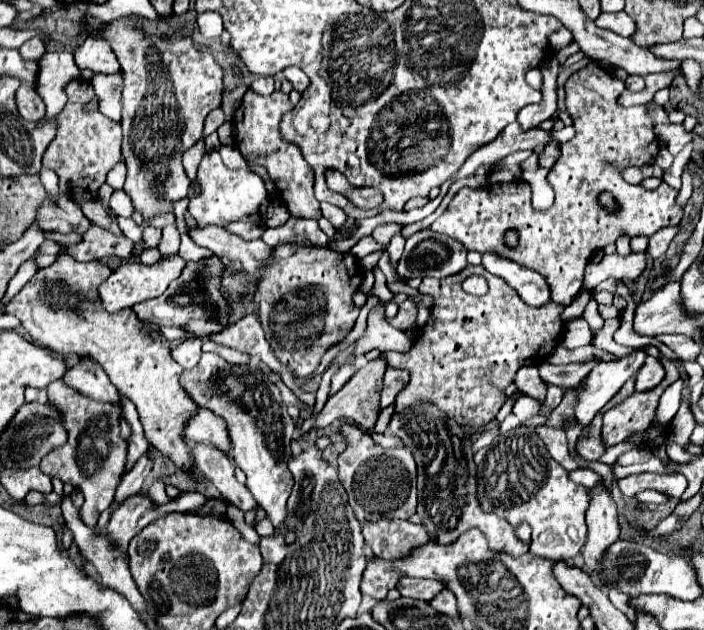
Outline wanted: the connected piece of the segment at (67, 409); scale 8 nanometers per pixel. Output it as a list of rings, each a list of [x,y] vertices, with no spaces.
[[[60,378],[46,386],[48,404],[52,404],[62,414],[62,424],[68,432],[68,440],[64,446],[54,448],[40,462],[42,472],[48,476],[58,476],[62,482],[70,482],[76,490],[80,490],[86,498],[80,508],[82,520],[86,524],[96,524],[102,510],[106,510],[114,502],[114,492],[126,472],[126,456],[128,442],[120,436],[120,408],[112,402],[92,400],[78,390],[66,386]]]

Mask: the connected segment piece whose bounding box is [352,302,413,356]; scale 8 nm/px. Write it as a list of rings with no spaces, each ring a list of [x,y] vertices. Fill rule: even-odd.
[[[384,302],[376,304],[370,314],[368,314],[368,328],[366,334],[356,342],[354,346],[354,356],[362,356],[370,350],[396,350],[396,352],[408,352],[412,347],[413,341],[405,335],[403,331],[395,329],[388,322],[390,318],[384,320]]]

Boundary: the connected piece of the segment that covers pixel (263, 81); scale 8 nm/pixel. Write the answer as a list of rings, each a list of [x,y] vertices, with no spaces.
[[[270,76],[268,78],[256,78],[252,82],[252,90],[258,92],[258,94],[262,94],[262,96],[268,96],[268,94],[274,92],[274,80]]]

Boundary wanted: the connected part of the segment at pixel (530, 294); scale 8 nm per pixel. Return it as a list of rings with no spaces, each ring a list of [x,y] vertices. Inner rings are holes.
[[[496,252],[482,254],[482,266],[490,274],[506,280],[520,294],[520,298],[526,304],[538,306],[538,304],[546,304],[546,300],[550,300],[550,284],[538,272],[524,268]]]

